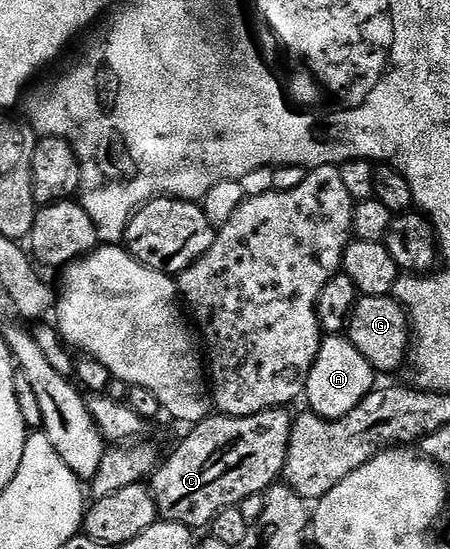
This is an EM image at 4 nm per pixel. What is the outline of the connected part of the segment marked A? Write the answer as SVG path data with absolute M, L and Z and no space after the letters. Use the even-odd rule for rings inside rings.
M346 334L329 335L319 346L317 361L309 373L305 392L306 406L323 419L340 419L348 415L352 409L357 409L357 405L365 401L365 397L376 383L377 372L369 365L369 361L365 361L365 357L361 357L361 353L357 353Z

